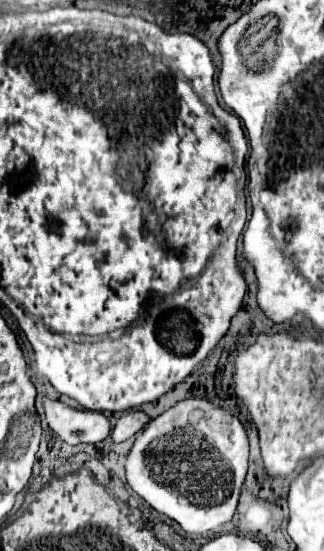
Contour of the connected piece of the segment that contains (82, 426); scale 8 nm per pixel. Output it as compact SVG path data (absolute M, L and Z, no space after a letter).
M44 399L44 415L48 427L68 445L98 443L110 433L110 421L98 411L80 411L62 401Z

